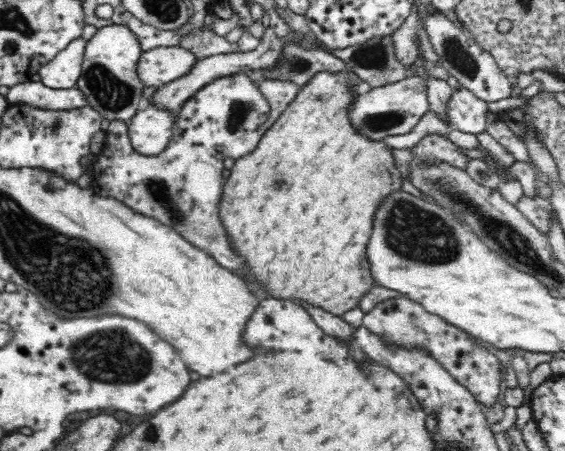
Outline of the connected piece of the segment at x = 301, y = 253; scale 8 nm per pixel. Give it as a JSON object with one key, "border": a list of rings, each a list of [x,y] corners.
{"border":[[[347,70],[341,73],[317,73],[305,86],[300,87],[299,94],[296,99],[281,112],[281,116],[269,126],[260,137],[257,146],[251,152],[235,159],[235,166],[226,172],[224,182],[221,184],[221,200],[219,200],[219,221],[225,229],[229,247],[235,255],[239,255],[243,259],[243,268],[237,270],[241,278],[249,280],[246,282],[257,285],[258,292],[266,294],[266,298],[275,300],[293,301],[298,305],[311,305],[317,309],[323,309],[331,315],[341,317],[344,312],[354,309],[358,306],[359,299],[365,292],[371,290],[374,286],[371,271],[369,271],[369,263],[365,257],[365,244],[369,242],[369,234],[371,234],[371,224],[373,224],[373,214],[379,206],[379,202],[386,196],[389,196],[393,190],[401,188],[403,176],[393,164],[393,154],[389,146],[382,141],[370,141],[365,139],[363,135],[357,133],[349,123],[347,117],[347,106],[353,102],[353,97],[347,93],[347,82],[352,82],[357,87],[357,91],[365,89],[361,79],[355,73]]]}

